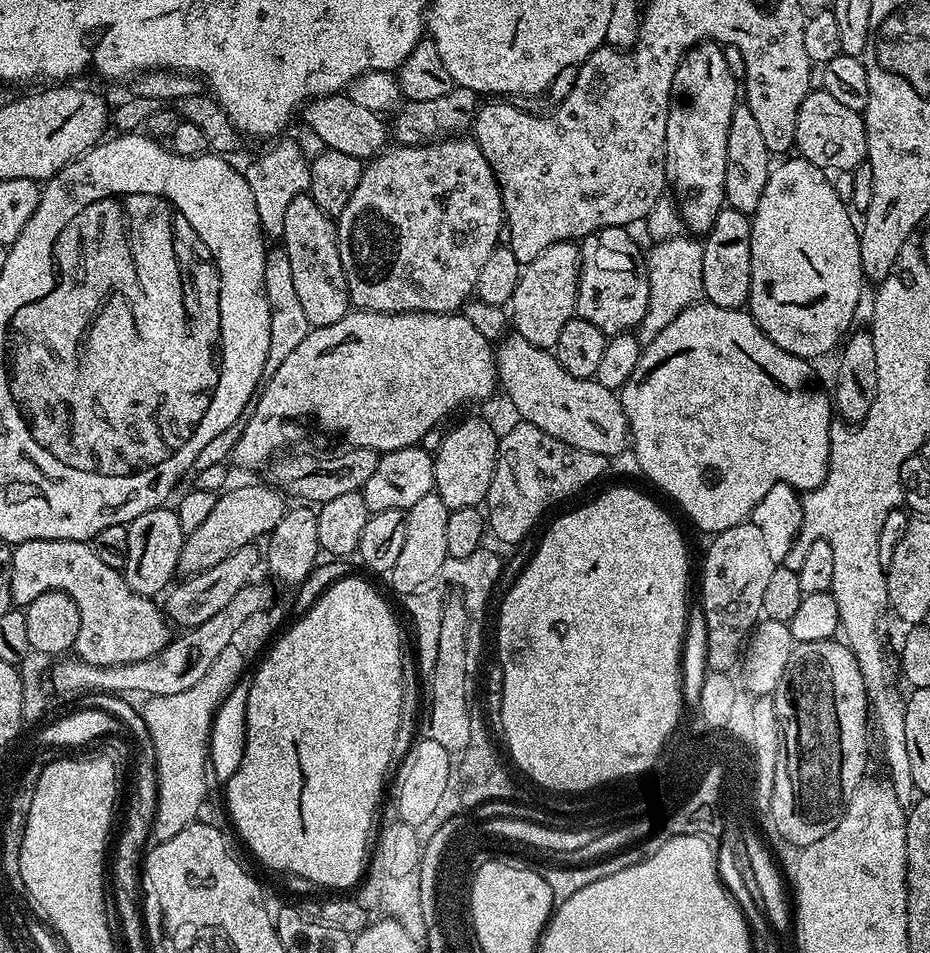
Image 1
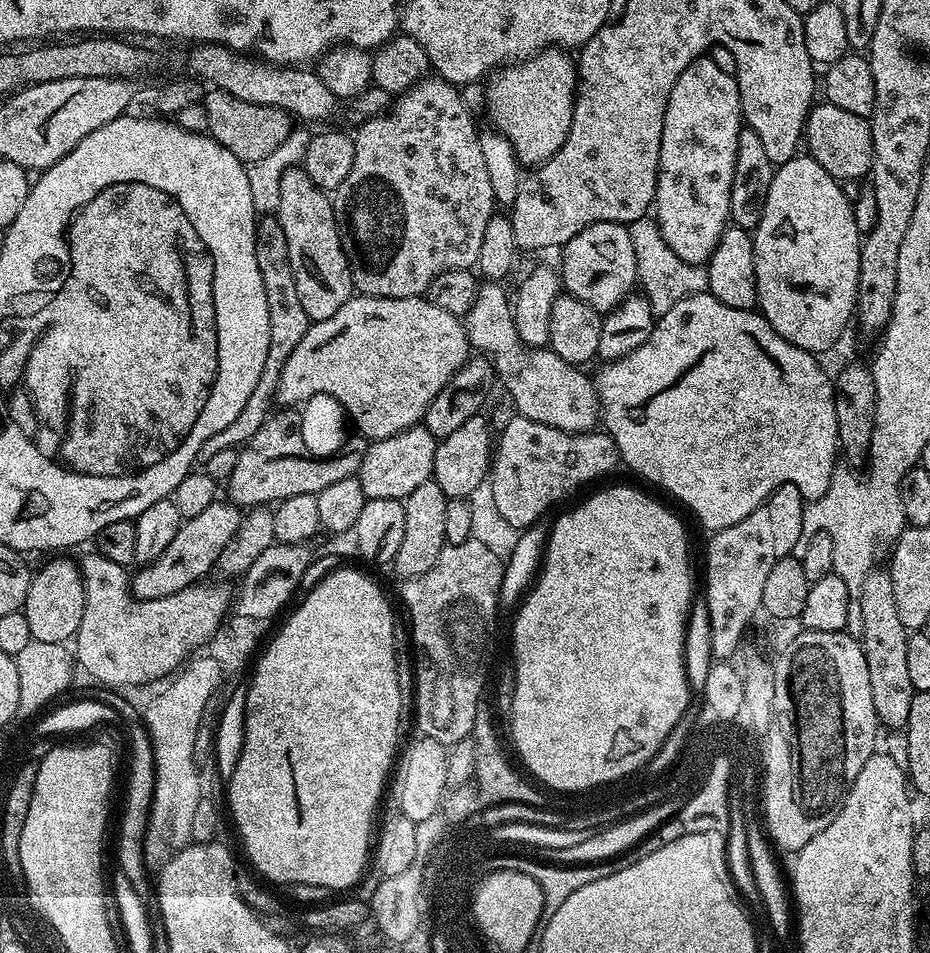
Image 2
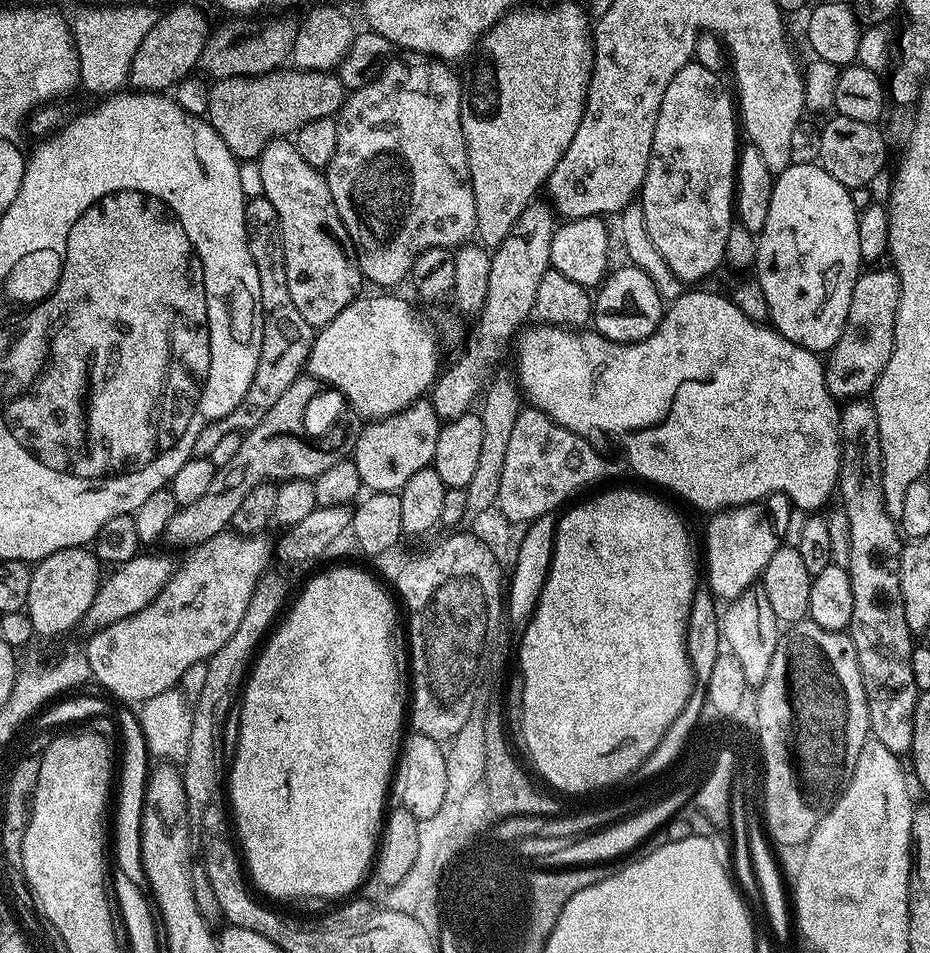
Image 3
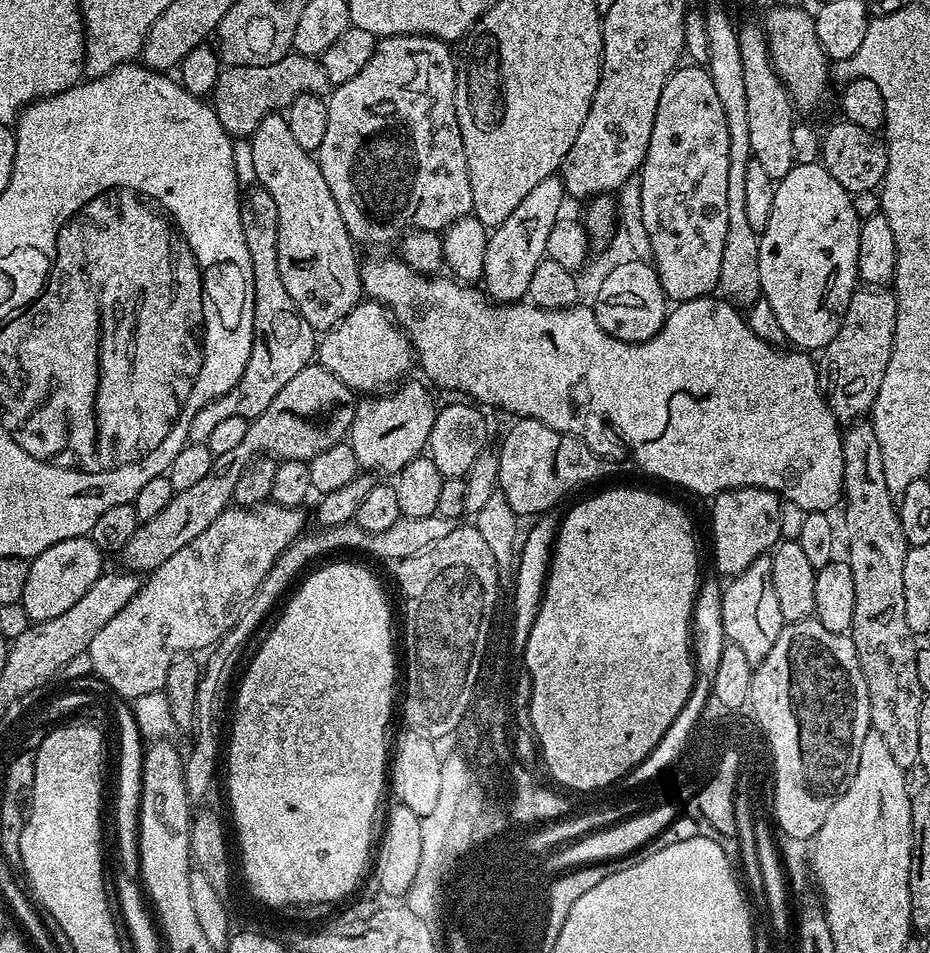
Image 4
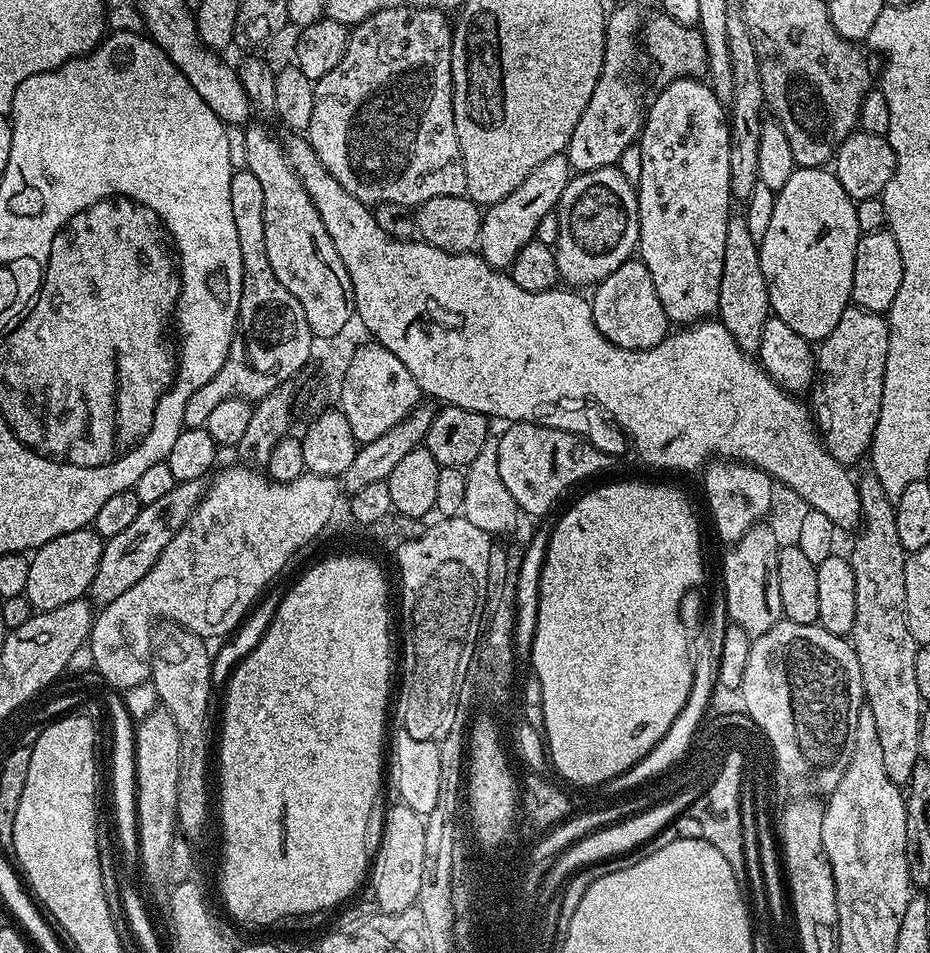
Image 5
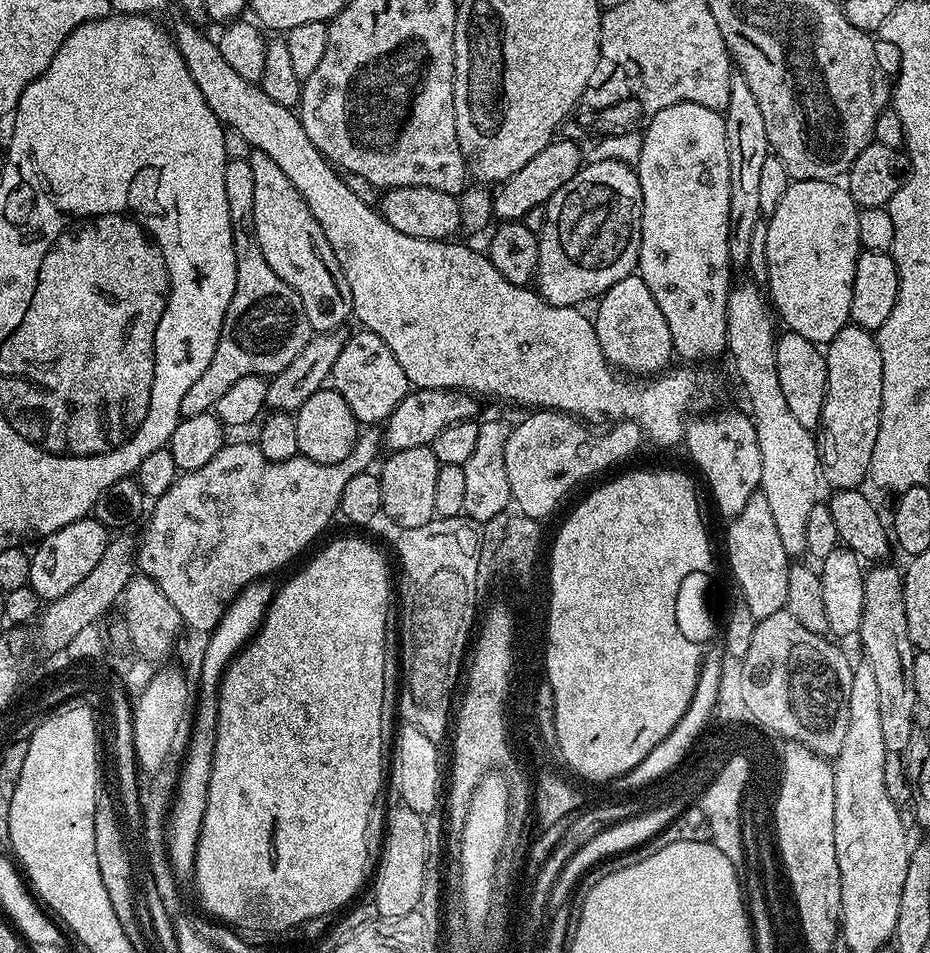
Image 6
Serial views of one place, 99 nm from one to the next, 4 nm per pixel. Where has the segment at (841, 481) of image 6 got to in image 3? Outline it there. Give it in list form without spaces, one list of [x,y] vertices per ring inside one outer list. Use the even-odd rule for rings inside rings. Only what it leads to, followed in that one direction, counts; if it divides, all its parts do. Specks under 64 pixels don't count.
[[[880,266],[869,267],[872,268],[869,272],[868,269],[861,271],[860,277],[854,282],[846,326],[826,356],[824,376],[828,380],[828,389],[837,398],[854,398],[859,394],[871,393],[894,350],[894,322],[898,314],[900,279],[895,268],[876,267]]]

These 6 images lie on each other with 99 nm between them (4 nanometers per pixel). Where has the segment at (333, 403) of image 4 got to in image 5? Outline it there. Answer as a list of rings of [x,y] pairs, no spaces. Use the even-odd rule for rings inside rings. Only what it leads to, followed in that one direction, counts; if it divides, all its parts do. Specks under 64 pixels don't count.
[[[204,480],[178,482],[174,486],[174,490],[169,490],[163,498],[158,498],[154,502],[143,505],[138,518],[134,518],[132,525],[128,529],[122,530],[122,534],[107,537],[102,550],[102,562],[98,562],[98,574],[94,574],[94,582],[87,591],[91,603],[96,606],[103,606],[114,602],[114,598],[126,594],[126,590],[130,590],[130,586],[142,582],[142,578],[146,578],[150,566],[154,566],[154,562],[158,562],[162,550],[166,550],[166,546],[170,546],[174,534],[178,534],[178,530],[182,530],[182,526],[188,521],[190,514],[199,506],[200,499],[204,497],[205,491],[206,484]]]

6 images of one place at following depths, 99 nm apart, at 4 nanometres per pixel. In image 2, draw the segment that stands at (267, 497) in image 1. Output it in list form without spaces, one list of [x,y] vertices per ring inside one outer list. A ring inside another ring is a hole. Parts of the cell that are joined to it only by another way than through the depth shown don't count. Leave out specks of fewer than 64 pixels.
[[[217,502],[206,506],[202,514],[194,514],[194,518],[181,523],[178,534],[174,534],[170,546],[162,550],[162,554],[152,564],[145,564],[139,569],[137,576],[131,577],[132,592],[140,600],[166,598],[170,594],[178,594],[178,590],[186,590],[186,586],[201,583],[209,571],[215,569],[222,550],[234,534],[238,534],[238,526],[242,519],[241,509],[231,502]]]

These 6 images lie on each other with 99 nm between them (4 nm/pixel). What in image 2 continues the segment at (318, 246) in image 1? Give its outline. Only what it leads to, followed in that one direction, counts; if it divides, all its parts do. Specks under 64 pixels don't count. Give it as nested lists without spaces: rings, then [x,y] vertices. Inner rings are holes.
[[[303,167],[286,169],[279,187],[275,215],[286,230],[286,246],[290,246],[290,266],[294,270],[294,286],[298,286],[298,302],[306,310],[309,321],[330,318],[352,299],[352,271],[340,241],[334,200],[305,174]]]

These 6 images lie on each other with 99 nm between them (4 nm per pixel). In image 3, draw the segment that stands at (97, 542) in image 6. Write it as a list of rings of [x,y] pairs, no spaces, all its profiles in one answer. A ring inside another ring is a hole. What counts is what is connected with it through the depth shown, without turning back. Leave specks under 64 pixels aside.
[[[87,547],[63,548],[35,561],[26,611],[30,622],[34,622],[37,637],[60,636],[87,617],[102,583],[100,568],[101,561]]]

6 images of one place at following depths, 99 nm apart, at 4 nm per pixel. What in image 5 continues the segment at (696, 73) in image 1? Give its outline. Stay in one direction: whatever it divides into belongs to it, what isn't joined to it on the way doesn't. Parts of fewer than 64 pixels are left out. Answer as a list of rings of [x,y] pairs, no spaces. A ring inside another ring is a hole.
[[[689,78],[686,80],[674,80],[663,85],[664,89],[656,96],[656,101],[651,101],[650,107],[647,109],[644,118],[644,130],[640,134],[638,146],[642,150],[642,178],[636,189],[636,197],[638,198],[638,214],[640,215],[640,243],[638,245],[639,259],[644,261],[646,270],[650,270],[650,278],[654,278],[654,290],[658,290],[658,302],[662,302],[662,310],[667,314],[669,321],[676,326],[687,326],[690,324],[699,324],[701,321],[715,317],[717,315],[716,307],[718,306],[718,286],[722,282],[722,254],[726,250],[726,226],[728,225],[728,217],[730,209],[728,207],[734,204],[734,197],[730,190],[730,142],[732,141],[732,130],[730,127],[729,117],[726,115],[726,105],[714,94],[714,90],[703,79]]]

